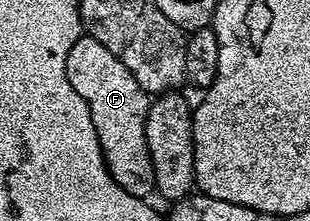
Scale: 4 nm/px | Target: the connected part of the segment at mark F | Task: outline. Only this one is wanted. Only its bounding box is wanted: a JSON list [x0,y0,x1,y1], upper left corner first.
[66,36,155,198]

